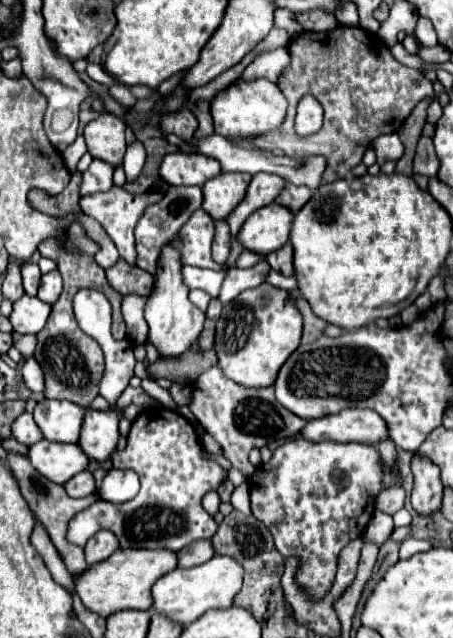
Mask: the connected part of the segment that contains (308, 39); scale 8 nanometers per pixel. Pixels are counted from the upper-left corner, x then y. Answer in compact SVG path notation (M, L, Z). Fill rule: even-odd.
M338 27L334 31L304 33L300 41L290 43L290 67L284 69L278 87L286 95L290 107L286 121L280 129L256 137L254 143L260 149L280 149L288 157L328 157L328 169L324 169L324 181L332 183L344 179L348 171L362 163L362 155L368 149L368 139L382 133L396 133L414 105L424 97L434 95L432 83L416 69L398 63L390 49L360 27ZM302 95L314 95L324 107L324 127L310 135L298 137L294 133L296 105Z

